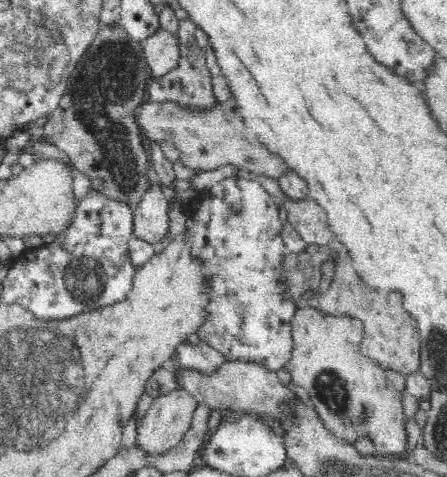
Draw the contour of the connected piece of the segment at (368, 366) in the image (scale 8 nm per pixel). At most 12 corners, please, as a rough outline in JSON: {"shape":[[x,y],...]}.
{"shape":[[299,307],[285,369],[334,436],[405,452],[359,318]]}

